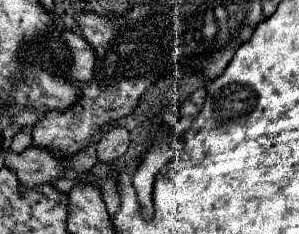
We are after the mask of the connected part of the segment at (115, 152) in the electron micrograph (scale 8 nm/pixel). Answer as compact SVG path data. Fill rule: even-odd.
M111 128L97 144L97 158L103 164L109 164L121 158L129 148L129 132L125 128ZM123 144L123 148L119 148Z

